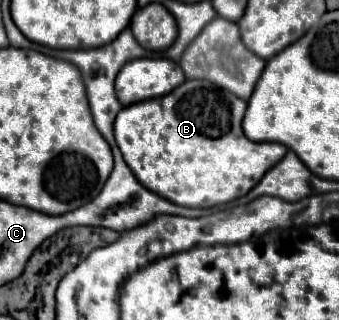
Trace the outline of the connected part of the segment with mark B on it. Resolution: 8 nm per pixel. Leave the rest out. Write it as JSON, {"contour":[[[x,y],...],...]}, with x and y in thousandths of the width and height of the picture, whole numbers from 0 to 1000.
{"contour":[[[552,247],[528,278],[493,291],[493,303],[457,303],[445,316],[410,316],[375,328],[345,353],[339,434],[363,478],[369,509],[398,553],[451,603],[540,647],[628,647],[717,616],[776,541],[799,528],[841,478],[847,459],[823,447],[752,447],[717,422],[711,372],[723,353],[717,309],[676,284],[634,272],[622,253]]]}

